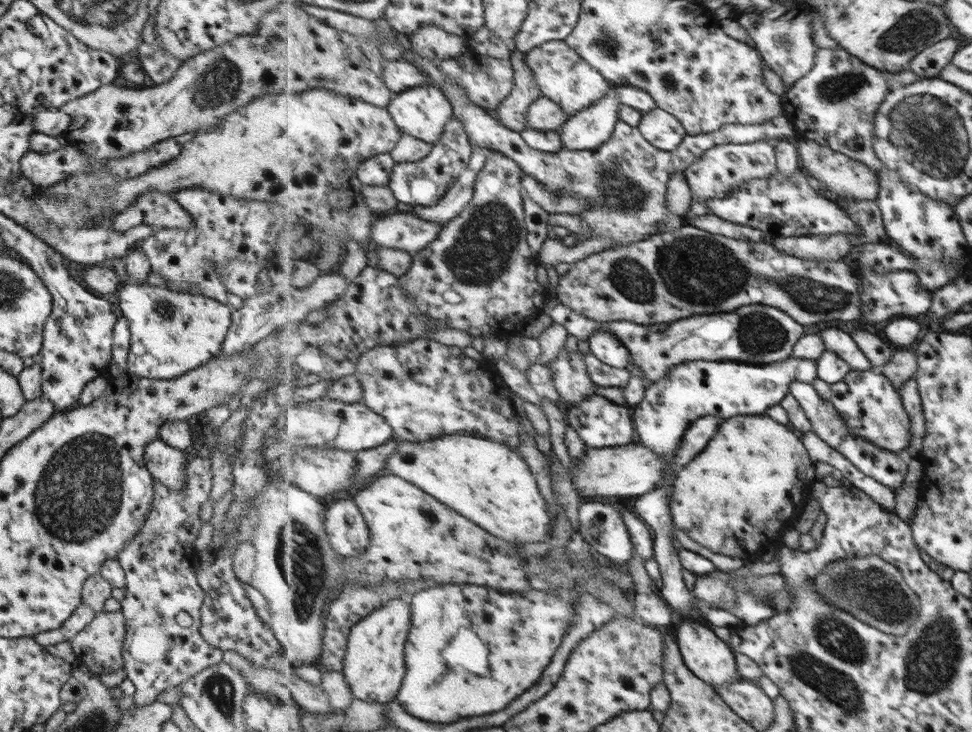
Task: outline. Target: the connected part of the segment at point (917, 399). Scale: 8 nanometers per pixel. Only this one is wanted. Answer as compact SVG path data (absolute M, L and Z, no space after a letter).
M916 377L908 380L900 389L905 410L910 414L912 422L912 443L905 455L914 457L924 449L927 427L923 410L922 394L919 392L919 383Z

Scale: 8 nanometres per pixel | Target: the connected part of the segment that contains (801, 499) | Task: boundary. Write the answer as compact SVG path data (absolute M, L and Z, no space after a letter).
M767 414L731 418L731 420L725 420L723 426L719 426L719 434L715 434L715 438L711 440L711 446L707 446L707 450L705 450L699 458L695 458L695 462L691 462L691 466L685 465L685 467L678 472L677 480L675 480L674 484L674 491L670 498L671 516L673 517L676 528L682 530L693 541L712 552L740 558L744 563L762 560L765 552L772 555L773 552L779 548L780 541L784 538L784 532L787 529L794 528L793 523L799 516L801 506L804 504L807 497L811 496L811 486L817 479L815 462L810 457L806 446L803 444L801 435L791 428L791 426L777 422Z

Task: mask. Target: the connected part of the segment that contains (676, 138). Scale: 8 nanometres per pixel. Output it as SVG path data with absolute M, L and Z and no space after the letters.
M659 107L644 113L640 123L643 136L661 150L674 151L687 136L681 121Z

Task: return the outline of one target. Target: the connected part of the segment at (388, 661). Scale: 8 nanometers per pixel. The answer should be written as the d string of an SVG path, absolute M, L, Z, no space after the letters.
M396 598L352 628L342 672L357 699L380 703L397 700L406 677L406 642L412 625L411 609L409 599Z

